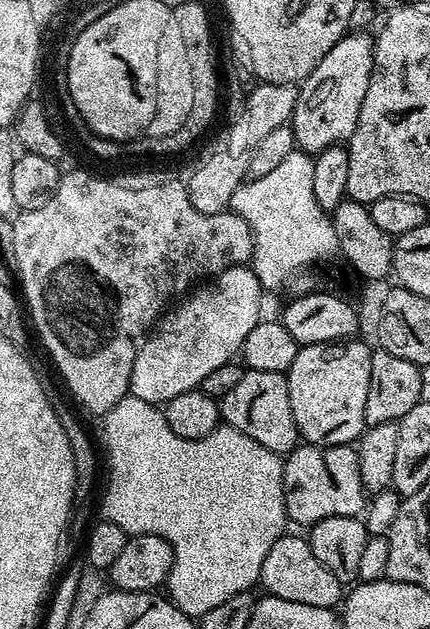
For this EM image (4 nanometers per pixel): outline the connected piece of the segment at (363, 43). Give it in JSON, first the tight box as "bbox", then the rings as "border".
{"bbox":[289,32,375,156],"border":[[[348,32],[333,44],[333,48],[329,48],[329,52],[325,52],[321,64],[317,64],[317,68],[313,68],[310,76],[304,78],[298,87],[295,110],[289,121],[298,149],[314,156],[325,148],[351,139],[361,116],[365,92],[369,92],[374,63],[375,40],[367,32]]]}

